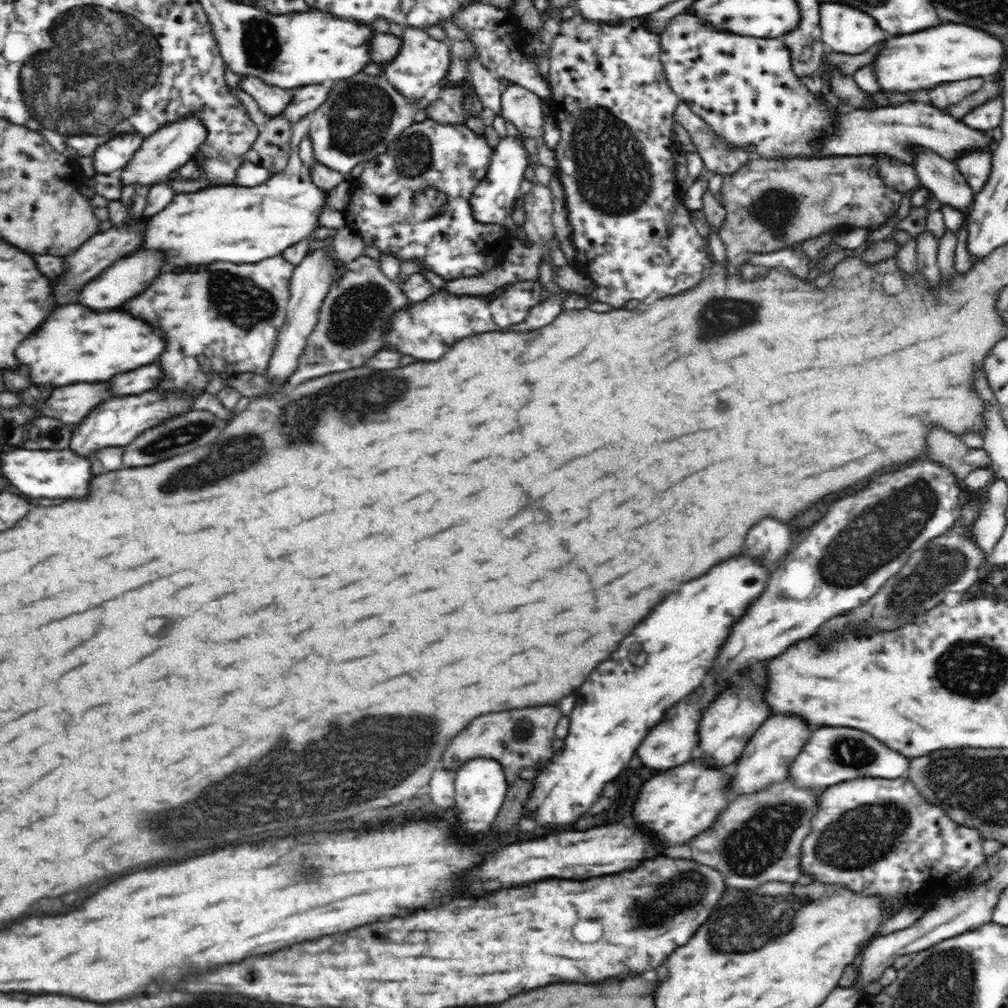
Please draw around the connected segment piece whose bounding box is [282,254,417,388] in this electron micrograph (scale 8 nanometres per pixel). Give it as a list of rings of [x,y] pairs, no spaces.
[[[364,254],[349,261],[340,262],[339,273],[331,284],[328,294],[323,298],[318,311],[318,322],[308,334],[302,352],[297,356],[295,369],[283,378],[285,388],[295,387],[310,379],[316,379],[328,373],[340,372],[350,368],[360,368],[368,364],[384,348],[394,348],[388,334],[393,330],[394,316],[398,312],[412,310],[417,302],[405,292],[400,283],[389,280],[379,267],[379,261]]]

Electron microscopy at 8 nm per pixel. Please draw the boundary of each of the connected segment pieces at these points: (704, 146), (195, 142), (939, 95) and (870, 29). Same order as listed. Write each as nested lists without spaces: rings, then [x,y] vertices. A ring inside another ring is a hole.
[[[686,103],[678,108],[678,122],[692,133],[698,153],[710,172],[731,173],[742,168],[755,152],[748,145],[736,145],[718,133],[708,121],[694,114]]]
[[[186,118],[176,124],[160,128],[150,138],[145,138],[140,148],[134,151],[127,165],[116,172],[119,183],[122,187],[130,184],[151,187],[166,180],[174,170],[181,167],[192,156],[204,135],[205,130],[193,118]]]
[[[970,78],[940,83],[928,90],[928,100],[934,108],[946,112],[948,108],[956,106],[958,102],[962,102],[967,96],[974,94],[983,82],[984,79]]]
[[[820,2],[818,16],[822,38],[832,51],[861,53],[887,34],[866,12],[846,4]]]

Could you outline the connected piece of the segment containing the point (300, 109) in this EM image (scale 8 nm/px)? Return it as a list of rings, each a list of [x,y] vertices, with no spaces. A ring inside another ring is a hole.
[[[331,82],[307,84],[296,88],[294,89],[294,104],[290,104],[282,113],[290,117],[292,122],[297,122],[305,114],[322,106],[328,100],[332,88],[333,83]]]

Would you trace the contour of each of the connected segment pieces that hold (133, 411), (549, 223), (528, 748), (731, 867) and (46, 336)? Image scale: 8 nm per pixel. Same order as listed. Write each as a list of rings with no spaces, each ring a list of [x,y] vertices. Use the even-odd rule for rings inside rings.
[[[143,392],[139,395],[109,398],[92,407],[75,425],[71,427],[67,450],[81,458],[89,458],[100,450],[111,446],[130,444],[139,434],[152,426],[160,424],[162,418],[186,412],[194,399],[171,397],[162,401],[159,394]]]
[[[542,184],[532,185],[531,190],[521,196],[521,208],[523,209],[523,222],[526,233],[530,235],[531,242],[523,243],[520,239],[514,238],[510,244],[509,252],[506,252],[503,268],[497,270],[496,273],[490,273],[482,279],[460,279],[450,282],[444,282],[442,287],[436,288],[436,293],[442,292],[450,297],[462,296],[486,296],[494,293],[498,288],[516,282],[536,281],[539,276],[539,270],[543,265],[551,263],[552,252],[554,252],[554,236],[555,228],[553,225],[553,196],[550,187]]]
[[[559,704],[526,705],[480,714],[450,740],[442,764],[459,768],[475,759],[494,760],[500,764],[506,780],[514,782],[518,779],[519,766],[533,765],[538,760],[542,760],[542,764],[548,762],[548,758],[543,757],[550,754],[554,728],[561,716]]]
[[[788,778],[764,792],[752,796],[738,796],[730,800],[726,808],[716,814],[706,827],[696,836],[690,837],[688,846],[692,850],[692,860],[718,868],[724,874],[726,884],[744,890],[756,890],[767,883],[792,883],[802,875],[797,865],[800,840],[807,833],[809,816],[814,812],[813,798],[817,790],[801,790],[791,786]]]
[[[68,304],[60,306],[58,310],[52,310],[26,338],[22,338],[14,350],[14,358],[20,366],[26,368],[30,386],[48,390],[80,382],[103,382],[116,376],[118,372],[150,364],[150,360],[155,360],[158,356],[158,348],[162,348],[162,344],[163,342],[158,344],[158,336],[154,336],[154,332],[146,332],[142,324],[130,320],[130,316],[122,312],[92,312],[78,304]]]

